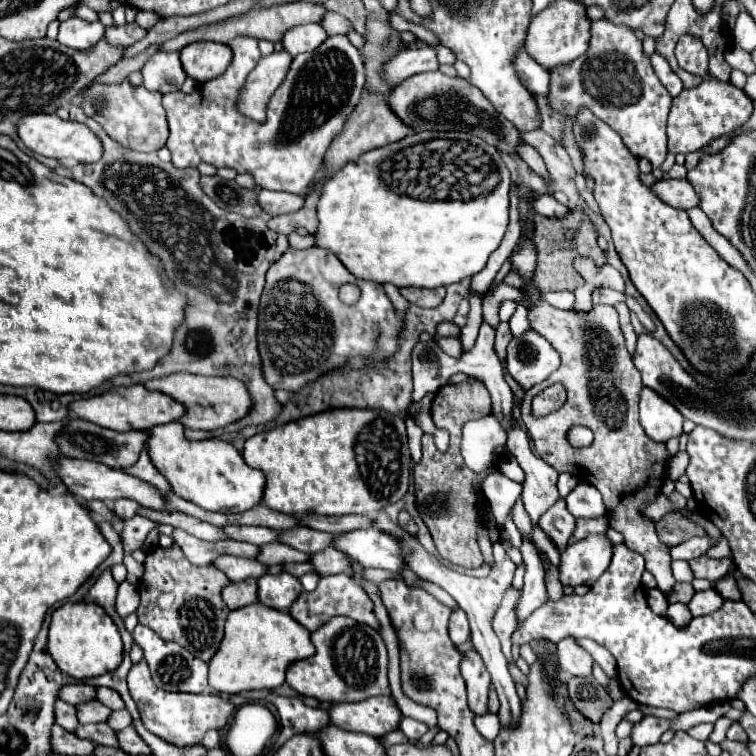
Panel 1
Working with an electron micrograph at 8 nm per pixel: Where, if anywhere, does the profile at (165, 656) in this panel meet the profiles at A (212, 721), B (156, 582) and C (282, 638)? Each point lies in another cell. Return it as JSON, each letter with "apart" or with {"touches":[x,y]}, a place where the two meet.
{"A":{"touches":[164,689]},"B":{"touches":[173,641]},"C":{"touches":[207,677]}}

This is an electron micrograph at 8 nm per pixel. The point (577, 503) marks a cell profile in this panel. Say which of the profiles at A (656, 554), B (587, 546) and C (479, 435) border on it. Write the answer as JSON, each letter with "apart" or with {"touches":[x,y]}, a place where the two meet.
{"A":{"touches":[599,493]},"B":"apart","C":"apart"}

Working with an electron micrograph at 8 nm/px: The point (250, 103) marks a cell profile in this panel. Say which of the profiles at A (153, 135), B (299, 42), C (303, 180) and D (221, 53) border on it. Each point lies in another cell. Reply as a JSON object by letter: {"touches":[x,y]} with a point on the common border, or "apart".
{"A":"apart","B":{"touches":[288,52]},"C":{"touches":[267,100]},"D":"apart"}

